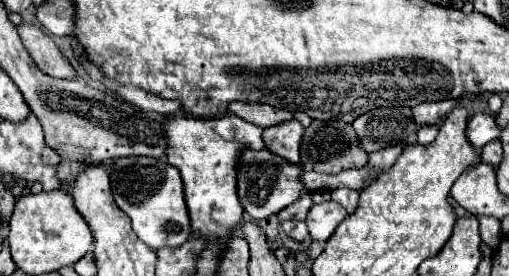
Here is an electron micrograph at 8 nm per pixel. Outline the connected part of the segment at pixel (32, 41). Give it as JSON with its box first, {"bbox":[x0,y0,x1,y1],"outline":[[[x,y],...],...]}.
{"bbox":[17,23,77,81],"outline":[[[21,23],[17,27],[17,31],[21,35],[23,47],[27,49],[29,57],[43,73],[47,73],[49,77],[55,77],[55,79],[69,79],[69,81],[77,79],[71,63],[63,57],[63,53],[55,45],[55,41],[41,27]]]}

